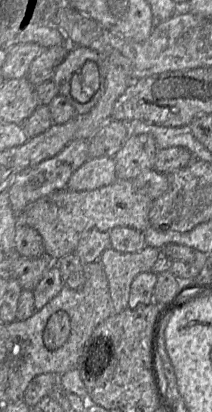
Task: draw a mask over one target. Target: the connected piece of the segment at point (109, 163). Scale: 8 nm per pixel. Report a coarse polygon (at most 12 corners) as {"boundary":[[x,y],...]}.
{"boundary":[[113,157],[88,158],[67,189],[95,190],[116,179]]}

